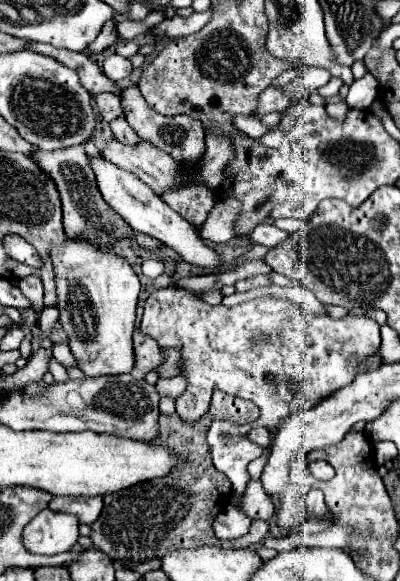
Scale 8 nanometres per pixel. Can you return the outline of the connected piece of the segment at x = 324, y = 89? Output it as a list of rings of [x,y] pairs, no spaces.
[[[332,76],[328,84],[324,84],[324,86],[320,86],[320,88],[318,88],[318,94],[320,94],[322,98],[332,98],[332,96],[336,96],[336,94],[338,94],[338,90],[342,88],[342,84],[344,84],[344,82],[342,82],[340,78]]]

